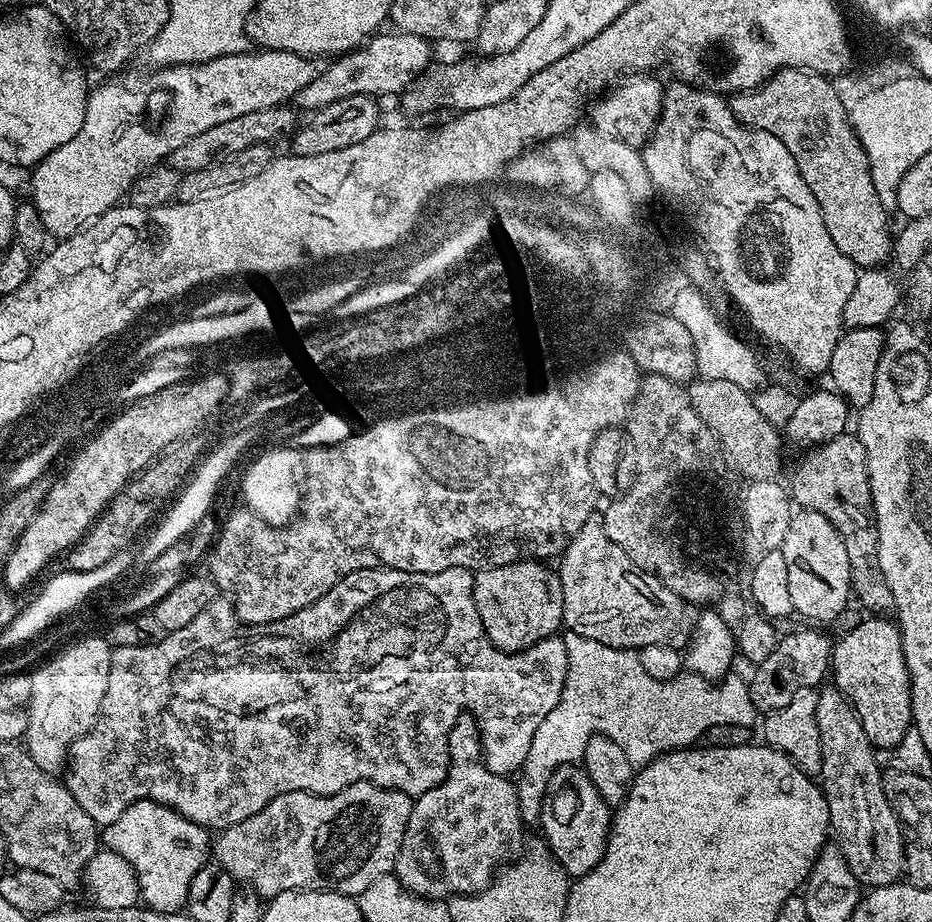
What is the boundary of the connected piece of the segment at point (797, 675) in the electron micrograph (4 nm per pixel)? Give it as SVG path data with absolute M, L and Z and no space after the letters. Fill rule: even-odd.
M804 626L789 636L781 635L774 646L774 654L766 658L766 662L755 665L753 676L748 680L750 702L754 702L757 713L767 714L777 712L786 706L798 694L800 688L815 689L823 676L830 672L830 657L833 641L823 632L815 632L815 627ZM828 639L828 640L827 640ZM817 683L817 684L816 684Z

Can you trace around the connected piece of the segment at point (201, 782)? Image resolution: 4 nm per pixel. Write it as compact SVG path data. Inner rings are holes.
M363 568L342 578L331 590L322 594L324 599L322 606L330 606L326 602L332 600L334 596L340 596L340 594L346 594L346 590L358 588L358 582L368 582L368 584L364 584L366 588L360 584L360 590L366 590L374 598L370 598L366 604L362 602L362 612L360 612L362 616L360 616L360 620L354 618L350 627L354 624L358 626L358 622L368 624L370 634L366 636L364 628L362 628L360 646L347 646L344 650L345 660L340 660L323 671L325 677L334 678L336 682L332 682L332 680L328 684L324 684L322 680L306 682L302 692L298 692L298 682L294 684L292 690L286 690L282 684L284 680L280 680L280 684L276 684L276 678L272 678L272 690L268 690L268 694L250 692L248 700L252 700L252 702L228 702L228 708L218 706L218 702L212 702L210 696L208 696L208 704L204 704L204 696L182 696L176 690L176 680L178 680L176 674L184 664L190 664L190 661L198 657L199 646L204 646L204 644L200 644L199 640L201 624L210 621L213 617L211 611L198 614L198 618L194 618L194 622L190 622L190 626L182 626L182 630L167 633L167 636L156 645L136 645L115 649L110 662L106 694L102 698L102 706L96 716L94 726L88 731L88 735L82 736L72 743L72 750L68 753L66 786L70 790L74 802L78 802L78 806L82 806L82 810L86 810L86 814L90 814L90 818L98 826L114 822L120 817L122 810L129 808L135 800L153 800L168 808L173 808L178 814L182 814L190 822L199 824L202 828L223 830L242 822L242 818L250 818L258 810L266 807L271 800L278 798L278 794L287 792L312 792L316 796L329 796L354 782L365 780L383 788L393 788L399 792L405 792L407 796L415 798L426 794L426 790L434 790L434 786L438 786L448 777L450 767L448 735L461 714L467 714L476 719L476 726L480 729L480 747L485 766L499 776L511 777L512 772L519 773L524 767L524 759L530 750L530 738L534 738L534 730L538 730L542 718L546 718L546 714L550 714L550 710L554 710L554 706L558 706L558 698L562 698L562 686L566 682L566 670L568 669L566 646L563 639L559 635L547 636L544 640L531 644L528 648L523 648L521 652L505 652L502 648L495 648L491 638L484 632L484 624L480 621L478 606L474 606L474 576L467 568L451 568L430 574L403 572L397 568ZM398 590L412 590L412 628L410 626L404 628L404 624L392 624L380 608L380 602L384 600L386 594L392 594Z

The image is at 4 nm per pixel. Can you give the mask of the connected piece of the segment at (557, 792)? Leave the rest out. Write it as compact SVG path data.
M579 763L562 764L550 774L540 807L539 831L544 832L543 843L547 844L556 860L564 867L569 877L585 876L598 864L608 841L610 805L598 794L594 782Z

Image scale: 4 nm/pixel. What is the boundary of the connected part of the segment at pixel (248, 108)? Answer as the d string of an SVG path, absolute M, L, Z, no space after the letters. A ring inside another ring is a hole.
M249 50L238 56L219 56L206 61L204 64L182 64L169 67L167 70L157 71L160 73L153 78L152 85L149 88L144 84L104 84L101 88L93 87L88 93L86 118L82 122L82 130L78 130L78 134L74 134L74 138L70 138L70 142L58 146L58 150L54 150L46 159L35 165L30 172L30 175L32 175L32 196L30 196L30 200L31 203L35 204L36 211L40 213L40 221L44 223L44 227L48 229L49 233L53 237L63 238L72 235L73 232L81 231L85 225L95 220L97 216L117 207L127 197L128 192L132 189L133 182L145 168L167 161L172 152L178 150L178 146L182 146L190 138L202 134L202 130L210 130L210 126L230 122L230 118L242 118L242 114L254 114L262 111L263 108L278 108L295 101L298 93L306 90L306 86L310 86L310 82L314 82L314 78L318 78L318 74L322 74L326 67L325 61L320 58L299 56L293 52L259 51L254 53L255 51Z

